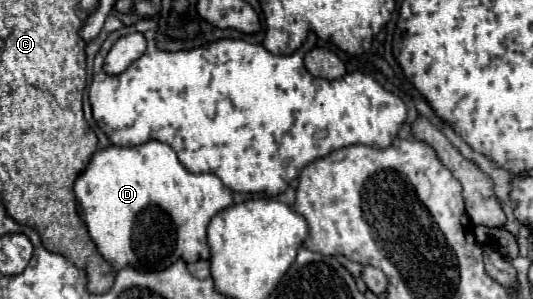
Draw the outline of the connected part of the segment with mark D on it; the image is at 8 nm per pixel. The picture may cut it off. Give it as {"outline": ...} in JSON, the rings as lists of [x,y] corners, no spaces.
{"outline":[[[148,142],[134,148],[108,146],[98,150],[88,168],[76,178],[74,194],[80,202],[80,218],[84,220],[96,250],[102,254],[106,262],[110,262],[112,270],[118,272],[126,266],[138,270],[166,270],[176,260],[198,262],[208,260],[208,244],[206,244],[206,226],[214,214],[232,206],[232,190],[226,188],[218,176],[214,174],[192,174],[188,172],[176,152],[162,142]]]}

